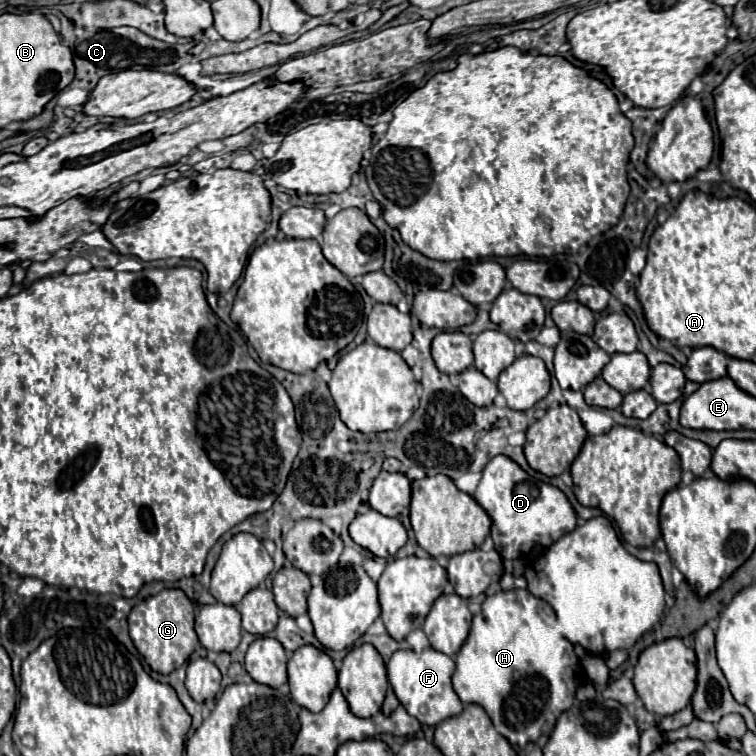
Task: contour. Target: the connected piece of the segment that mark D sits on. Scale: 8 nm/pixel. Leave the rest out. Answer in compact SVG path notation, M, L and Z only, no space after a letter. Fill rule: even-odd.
M497 455L485 465L473 497L493 519L491 537L503 559L519 559L535 545L549 547L577 525L577 515L565 493L555 485L533 479L507 455Z

